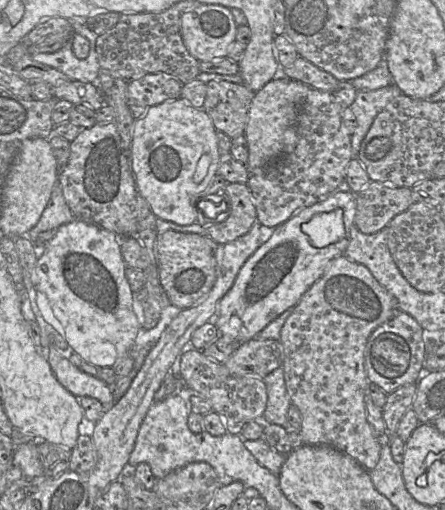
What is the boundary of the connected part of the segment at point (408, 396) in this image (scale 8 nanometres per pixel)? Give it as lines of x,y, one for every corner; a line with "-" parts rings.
407,384
394,393
388,394
387,403
382,411
388,430
392,435
398,436
400,422
405,414
412,409
416,390
416,384

